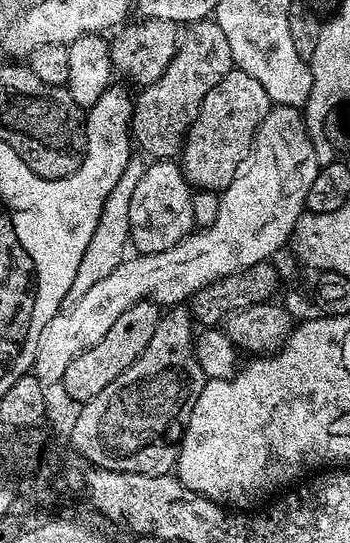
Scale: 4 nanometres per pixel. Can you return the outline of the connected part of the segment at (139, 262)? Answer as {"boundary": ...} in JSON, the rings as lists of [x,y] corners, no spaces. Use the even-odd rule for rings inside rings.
{"boundary":[[[288,105],[271,107],[262,119],[258,133],[254,135],[254,146],[250,156],[236,170],[236,178],[232,178],[230,185],[223,188],[219,195],[220,214],[216,214],[216,222],[212,222],[207,228],[191,232],[189,236],[183,238],[181,244],[172,246],[172,250],[147,256],[131,255],[123,260],[120,266],[116,266],[112,274],[96,282],[96,286],[92,286],[80,298],[80,302],[70,304],[65,310],[59,310],[52,318],[52,322],[48,322],[48,326],[44,326],[43,332],[40,333],[40,342],[32,369],[33,376],[47,386],[61,385],[64,370],[68,370],[72,358],[96,346],[96,342],[100,342],[100,338],[104,338],[104,334],[108,334],[108,330],[116,323],[116,318],[120,318],[120,314],[124,314],[128,306],[136,306],[136,302],[153,300],[159,306],[182,306],[204,286],[224,276],[235,276],[245,268],[255,268],[257,264],[274,258],[270,256],[276,255],[285,244],[287,247],[288,241],[293,237],[294,227],[304,215],[308,190],[312,190],[312,182],[316,182],[319,167],[320,157],[313,141],[306,133],[303,113],[297,107]],[[182,256],[190,263],[183,268]]]}

